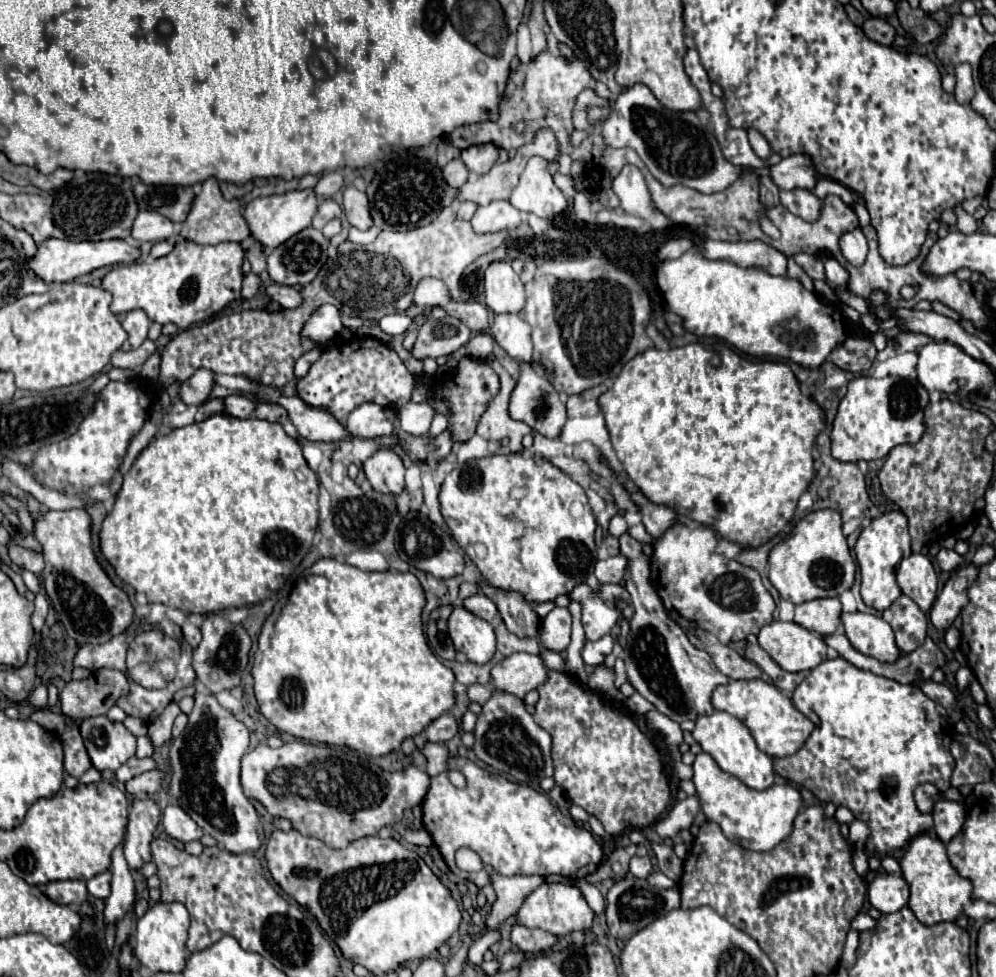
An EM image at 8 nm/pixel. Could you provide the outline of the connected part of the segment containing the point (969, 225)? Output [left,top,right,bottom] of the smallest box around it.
[954,206,978,234]

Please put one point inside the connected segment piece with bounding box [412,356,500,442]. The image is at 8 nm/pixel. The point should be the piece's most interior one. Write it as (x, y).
(463, 395)

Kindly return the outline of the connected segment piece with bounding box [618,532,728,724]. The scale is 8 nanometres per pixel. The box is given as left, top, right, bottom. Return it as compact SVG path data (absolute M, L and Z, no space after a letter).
M628 532L620 538L620 554L628 558L628 566L624 570L624 584L630 592L634 616L630 638L626 640L626 652L622 654L626 662L628 682L664 716L674 722L696 720L700 716L710 716L710 702L714 688L718 684L728 684L728 678L720 674L710 654L698 650L690 644L686 632L668 618L660 596L650 584L650 556L644 554L642 544L634 540Z

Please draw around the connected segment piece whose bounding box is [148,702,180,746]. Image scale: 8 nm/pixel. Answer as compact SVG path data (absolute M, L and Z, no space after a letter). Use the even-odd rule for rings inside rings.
M170 702L166 706L166 710L152 722L148 724L148 738L154 746L162 746L166 742L170 742L172 738L172 724L174 724L174 718L180 714L180 708L176 702Z

